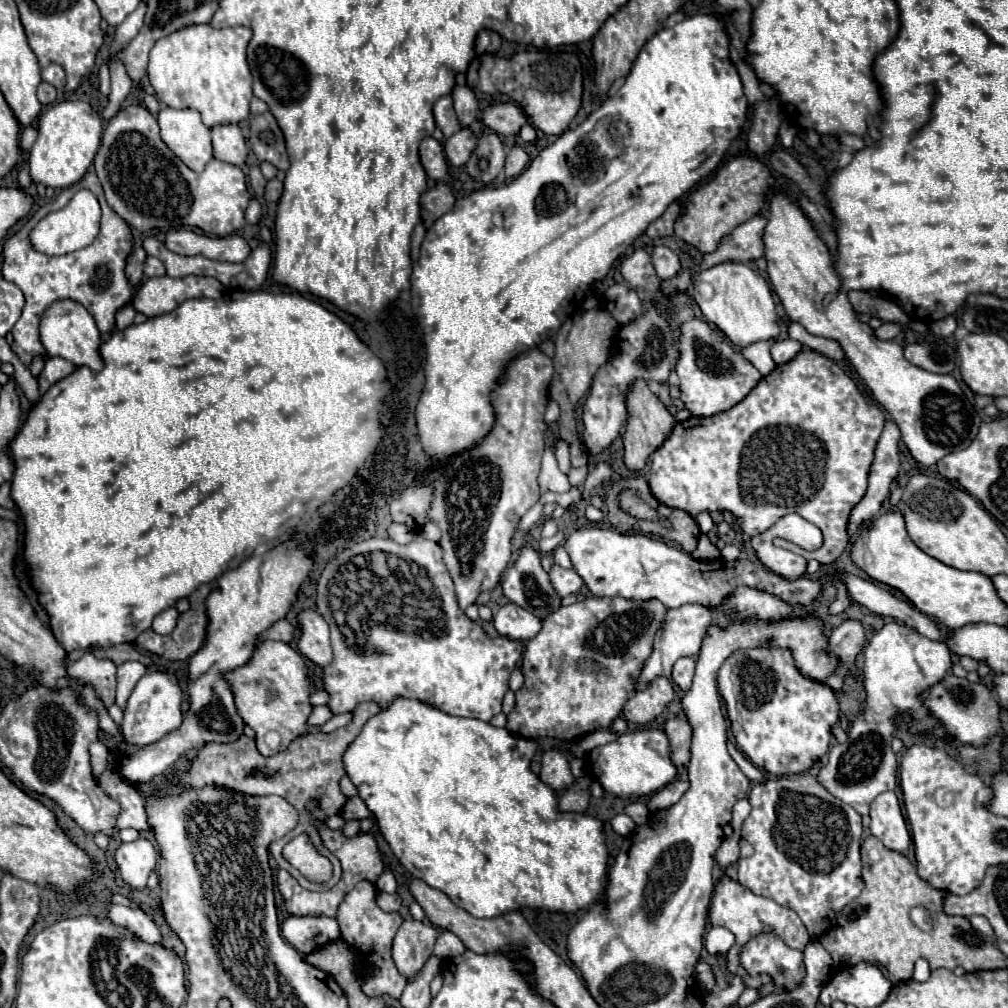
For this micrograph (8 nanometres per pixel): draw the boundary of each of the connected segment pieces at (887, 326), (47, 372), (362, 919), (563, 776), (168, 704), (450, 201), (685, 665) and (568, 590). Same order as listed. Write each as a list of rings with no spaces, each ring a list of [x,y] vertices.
[[[887,321],[887,323],[883,323],[883,325],[875,331],[875,335],[877,335],[879,339],[895,339],[901,331],[903,331],[901,325],[897,325],[897,323],[893,323],[893,321]]]
[[[49,357],[47,363],[45,363],[45,367],[43,367],[43,371],[41,371],[41,375],[37,377],[37,381],[39,381],[39,391],[45,393],[55,381],[67,377],[67,375],[73,373],[73,371],[75,371],[75,365],[73,365],[71,361],[61,359],[61,357]]]
[[[359,881],[341,901],[339,909],[337,909],[337,923],[341,929],[341,937],[343,941],[355,951],[355,955],[359,957],[361,965],[365,967],[365,975],[361,979],[361,989],[367,997],[381,997],[381,995],[389,995],[393,999],[401,999],[401,993],[405,989],[407,979],[397,971],[397,967],[393,965],[393,957],[391,957],[391,947],[393,947],[393,937],[399,929],[399,925],[403,923],[403,917],[399,913],[387,913],[383,911],[377,903],[377,889],[371,881]]]
[[[547,749],[543,751],[543,757],[541,757],[541,781],[547,783],[551,789],[555,791],[563,791],[567,789],[575,777],[569,769],[569,761],[565,757],[565,753],[561,749]]]
[[[147,671],[139,683],[135,685],[131,697],[127,699],[127,707],[123,711],[123,723],[121,723],[121,731],[123,737],[129,745],[151,745],[155,741],[159,741],[163,735],[167,735],[169,731],[177,729],[183,721],[183,713],[181,713],[181,701],[183,701],[183,691],[177,683],[177,677],[169,671]]]
[[[437,183],[435,187],[431,187],[421,197],[421,215],[423,215],[425,227],[431,227],[433,221],[445,215],[449,209],[453,209],[453,205],[455,205],[455,197],[447,185]]]
[[[681,657],[675,665],[673,665],[673,681],[683,689],[689,691],[691,681],[693,681],[693,673],[695,673],[695,661],[691,657]]]
[[[553,563],[551,571],[549,571],[549,579],[559,597],[579,593],[583,587],[583,579],[573,569],[563,569],[557,563]]]

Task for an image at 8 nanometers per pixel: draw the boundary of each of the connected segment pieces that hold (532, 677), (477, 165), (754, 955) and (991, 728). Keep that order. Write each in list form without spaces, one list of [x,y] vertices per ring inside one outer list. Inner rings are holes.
[[[585,597],[581,603],[559,607],[543,619],[541,631],[527,641],[521,673],[525,683],[515,691],[515,707],[507,715],[505,729],[525,739],[559,739],[573,743],[593,729],[609,729],[633,693],[633,679],[639,675],[651,653],[653,635],[657,633],[667,609],[657,599],[629,601],[623,597]]]
[[[491,133],[483,135],[477,141],[475,151],[471,153],[471,159],[467,161],[467,173],[481,183],[491,183],[501,171],[505,163],[505,151],[501,139]]]
[[[767,933],[767,935],[761,935],[757,939],[751,939],[743,951],[741,951],[741,965],[751,973],[751,975],[757,975],[757,973],[767,973],[773,977],[773,983],[779,985],[779,987],[785,987],[787,991],[799,987],[799,983],[803,981],[805,977],[805,963],[803,963],[803,953],[801,951],[795,951],[795,949],[789,949],[777,935],[773,933]]]
[[[945,675],[943,681],[923,693],[927,709],[941,721],[947,733],[955,735],[961,743],[985,745],[993,735],[1005,735],[999,723],[999,703],[983,683],[969,683],[955,675]]]

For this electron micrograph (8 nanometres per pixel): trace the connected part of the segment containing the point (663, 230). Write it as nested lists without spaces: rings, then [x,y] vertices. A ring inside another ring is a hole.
[[[671,203],[667,207],[667,211],[657,219],[653,221],[649,227],[647,227],[647,235],[649,237],[665,237],[665,235],[673,235],[673,223],[675,219],[679,217],[679,205],[677,203]]]

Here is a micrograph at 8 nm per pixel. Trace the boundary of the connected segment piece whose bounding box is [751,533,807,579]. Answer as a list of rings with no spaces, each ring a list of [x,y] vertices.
[[[761,533],[757,537],[751,539],[751,547],[755,549],[755,553],[759,551],[759,561],[773,573],[779,573],[787,579],[797,579],[801,575],[805,575],[805,567],[807,561],[801,555],[795,555],[787,549],[775,547],[771,543],[771,533]]]

